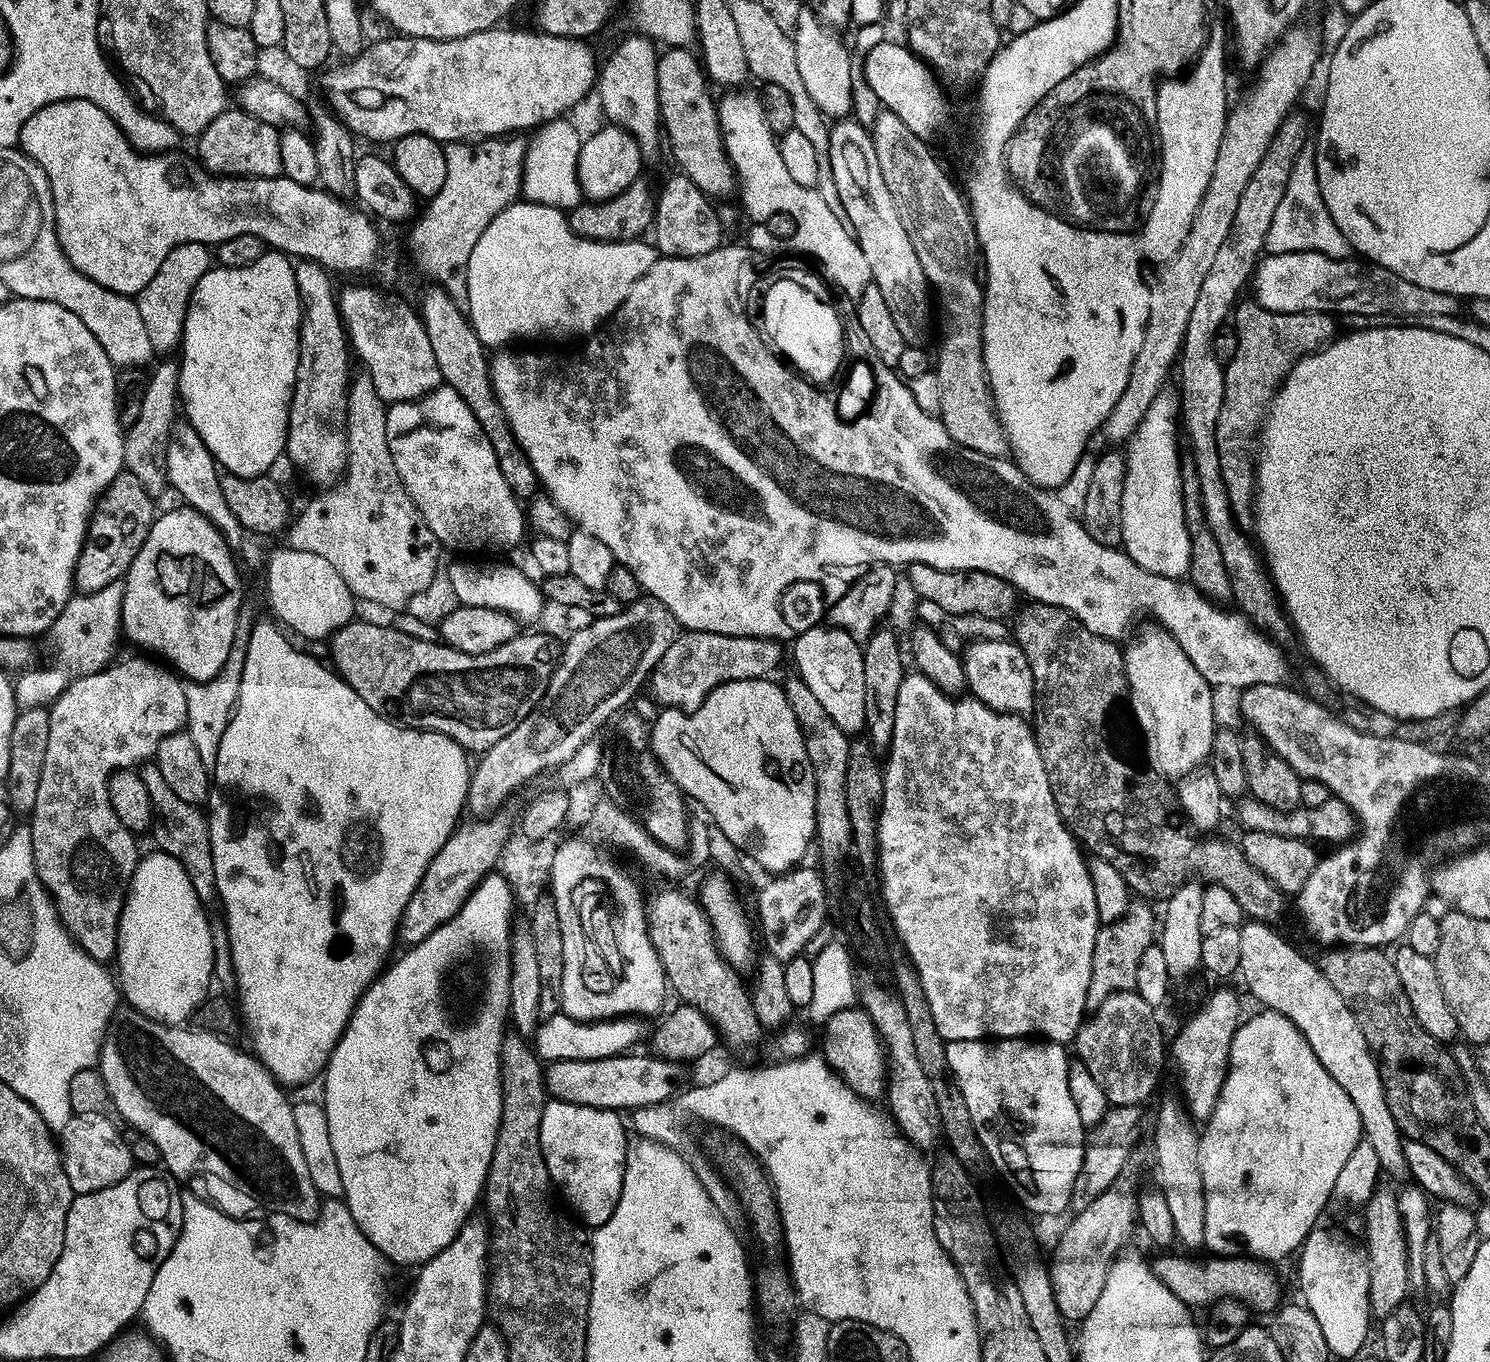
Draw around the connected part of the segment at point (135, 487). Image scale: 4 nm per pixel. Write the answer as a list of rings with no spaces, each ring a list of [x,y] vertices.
[[[126,470],[114,478],[106,493],[107,499],[108,504],[101,503],[88,522],[88,535],[76,563],[74,588],[77,593],[100,590],[102,586],[110,586],[110,582],[121,579],[146,542],[158,512],[158,508],[152,505],[153,493],[146,491],[142,482],[138,482],[138,474],[130,474]]]

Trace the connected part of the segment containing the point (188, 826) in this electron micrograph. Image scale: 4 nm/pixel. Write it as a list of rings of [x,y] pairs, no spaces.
[[[155,762],[145,763],[139,769],[139,773],[142,782],[146,782],[146,794],[150,794],[152,811],[155,816],[150,829],[151,835],[156,835],[155,847],[161,852],[178,858],[182,870],[186,870],[186,874],[194,886],[201,904],[211,906],[213,903],[215,905],[218,893],[207,815],[197,805],[182,802],[182,798],[178,798],[178,794],[174,794],[174,790],[170,790],[166,778],[162,778],[162,770],[158,770]]]

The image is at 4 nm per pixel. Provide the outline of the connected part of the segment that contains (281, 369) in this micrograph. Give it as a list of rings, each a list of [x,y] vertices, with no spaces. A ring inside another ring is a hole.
[[[266,250],[258,262],[250,266],[237,268],[222,268],[213,266],[202,278],[198,278],[198,286],[194,286],[194,294],[188,303],[188,313],[184,319],[184,334],[182,349],[184,357],[179,357],[180,365],[180,396],[182,408],[188,411],[187,421],[196,429],[202,442],[210,450],[217,465],[221,469],[237,476],[262,476],[269,471],[268,467],[275,462],[286,448],[288,439],[288,411],[292,405],[292,391],[296,385],[296,371],[298,370],[298,354],[300,353],[300,299],[298,286],[294,278],[294,264],[285,253]]]

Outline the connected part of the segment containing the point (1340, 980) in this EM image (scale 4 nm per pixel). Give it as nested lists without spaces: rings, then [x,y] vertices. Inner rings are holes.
[[[1336,946],[1324,957],[1318,960],[1318,967],[1326,979],[1334,986],[1338,994],[1348,1003],[1353,1014],[1357,1018],[1358,1026],[1365,1035],[1368,1049],[1376,1057],[1381,1065],[1389,1064],[1392,1068],[1403,1069],[1405,1066],[1419,1066],[1429,1070],[1435,1070],[1440,1074],[1456,1072],[1456,1060],[1453,1059],[1451,1051],[1441,1041],[1435,1040],[1414,1018],[1410,1002],[1406,998],[1406,990],[1402,982],[1398,982],[1398,970],[1394,970],[1392,956],[1387,951],[1376,946]]]

